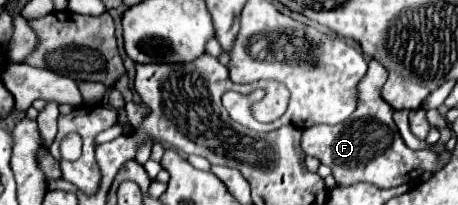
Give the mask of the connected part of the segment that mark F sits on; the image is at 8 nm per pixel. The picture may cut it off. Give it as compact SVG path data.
M370 61L364 79L360 81L356 95L356 111L340 125L314 125L304 129L302 149L306 155L320 159L332 169L338 185L354 185L360 181L374 183L376 187L398 187L404 183L416 183L422 173L436 173L442 169L440 157L428 149L414 151L402 141L396 123L392 121L394 109L384 103L380 89L386 83L388 71L378 63Z

